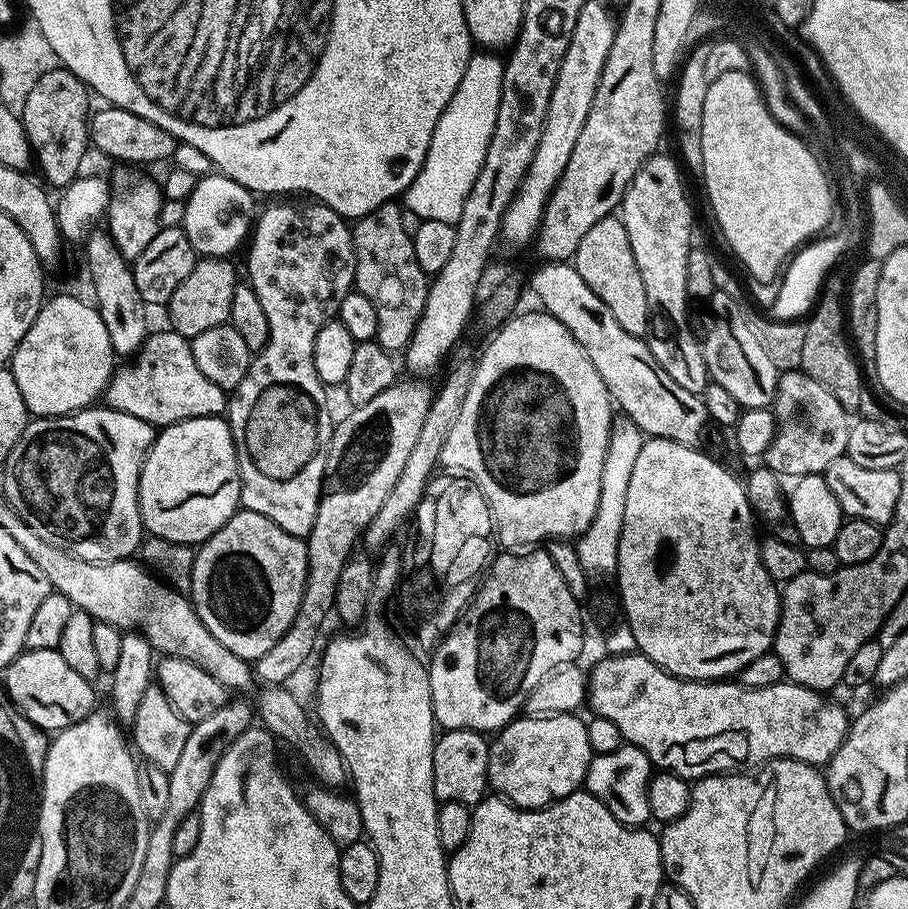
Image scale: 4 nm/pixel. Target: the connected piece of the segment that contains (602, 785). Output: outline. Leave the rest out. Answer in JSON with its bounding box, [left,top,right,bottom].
[583,742,653,826]

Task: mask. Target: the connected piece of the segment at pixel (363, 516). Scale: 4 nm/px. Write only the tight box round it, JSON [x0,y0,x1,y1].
[254,379,434,685]

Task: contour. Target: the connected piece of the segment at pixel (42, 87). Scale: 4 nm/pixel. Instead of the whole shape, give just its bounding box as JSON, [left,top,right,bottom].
[19,66,90,190]

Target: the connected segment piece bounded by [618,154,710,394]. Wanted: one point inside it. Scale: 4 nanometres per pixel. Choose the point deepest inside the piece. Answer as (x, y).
(656, 212)

